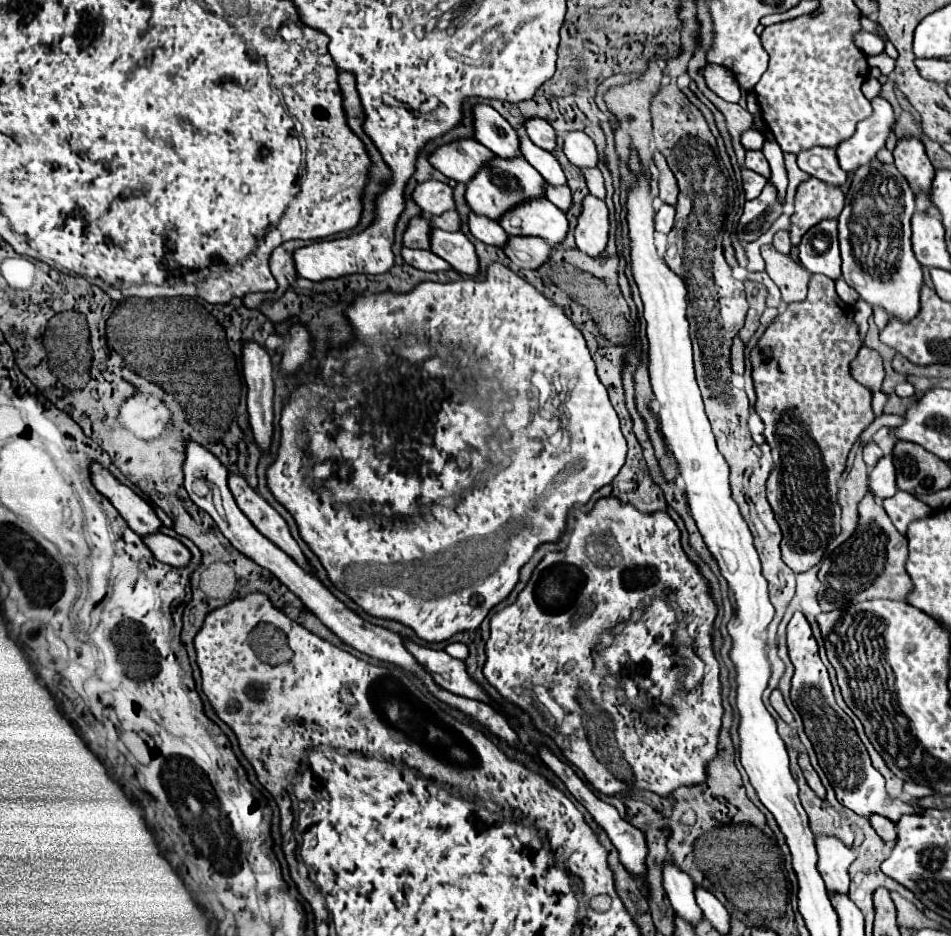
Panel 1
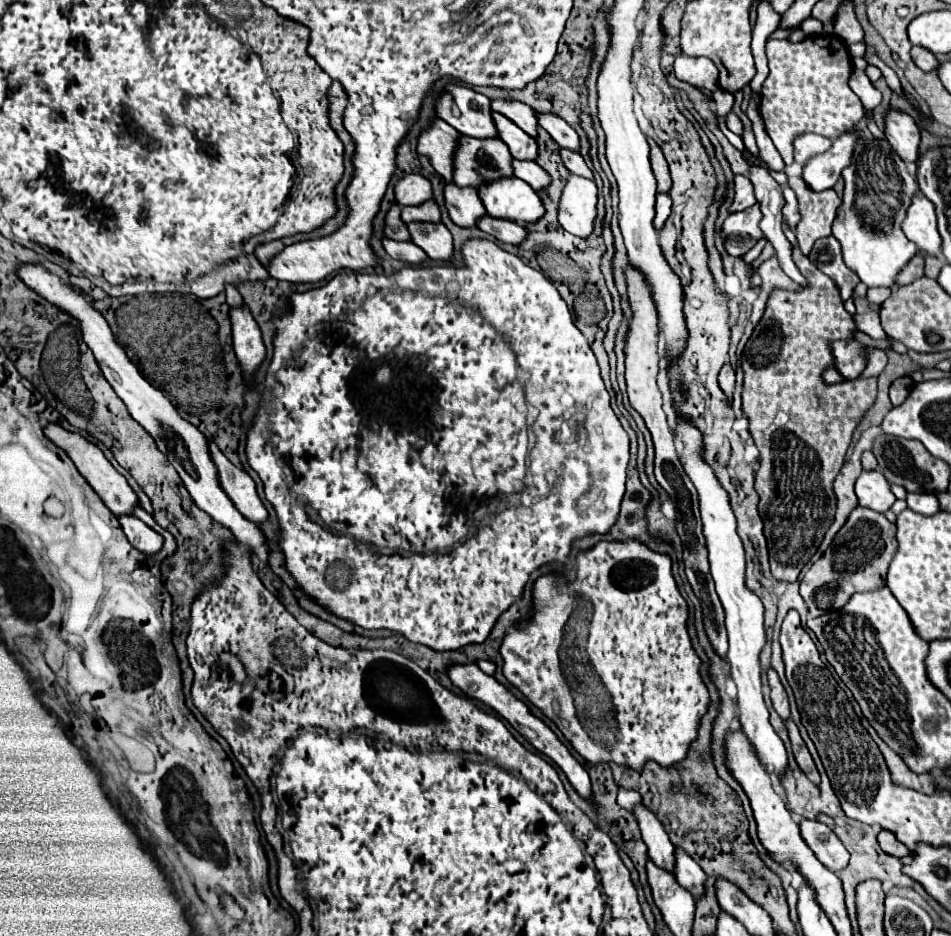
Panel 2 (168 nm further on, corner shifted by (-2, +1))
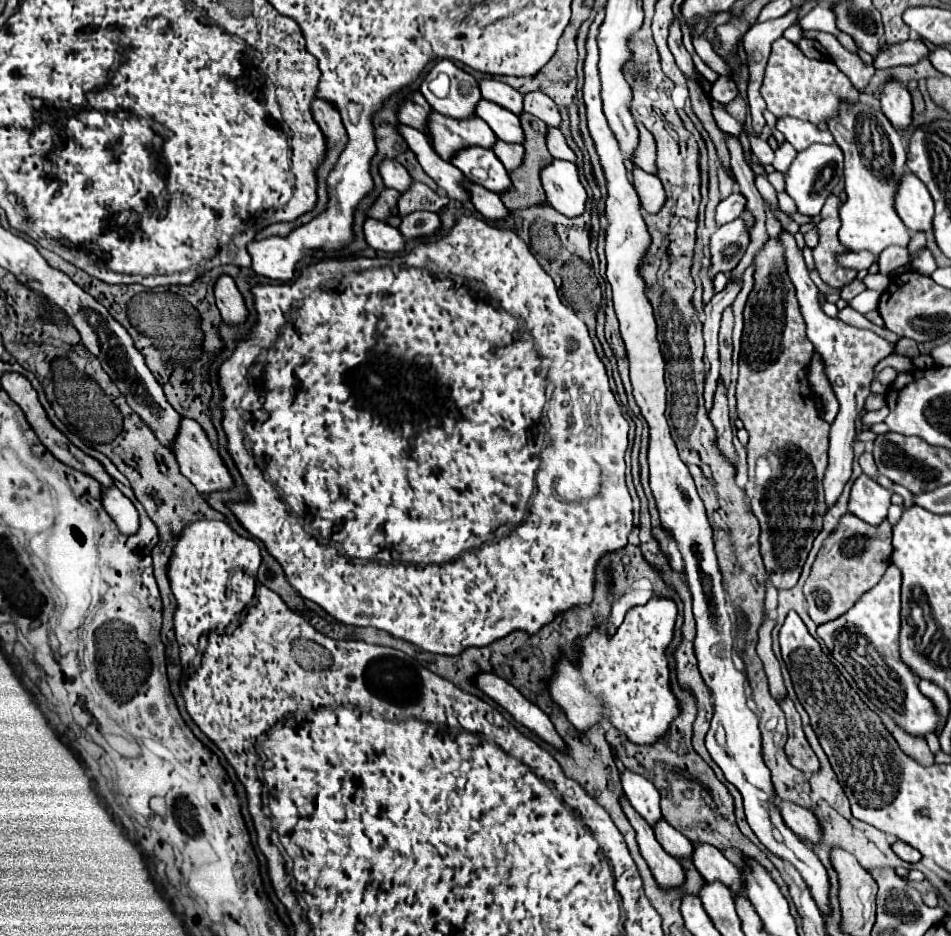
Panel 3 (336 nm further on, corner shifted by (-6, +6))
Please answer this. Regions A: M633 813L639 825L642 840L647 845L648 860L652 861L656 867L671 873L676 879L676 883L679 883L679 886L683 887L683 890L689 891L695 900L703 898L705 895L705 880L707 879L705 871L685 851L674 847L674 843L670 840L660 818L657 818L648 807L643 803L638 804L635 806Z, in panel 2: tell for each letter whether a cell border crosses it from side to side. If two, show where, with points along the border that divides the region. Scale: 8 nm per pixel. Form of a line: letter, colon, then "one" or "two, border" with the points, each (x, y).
A: two, border (676, 848), (674, 854), (674, 876)

